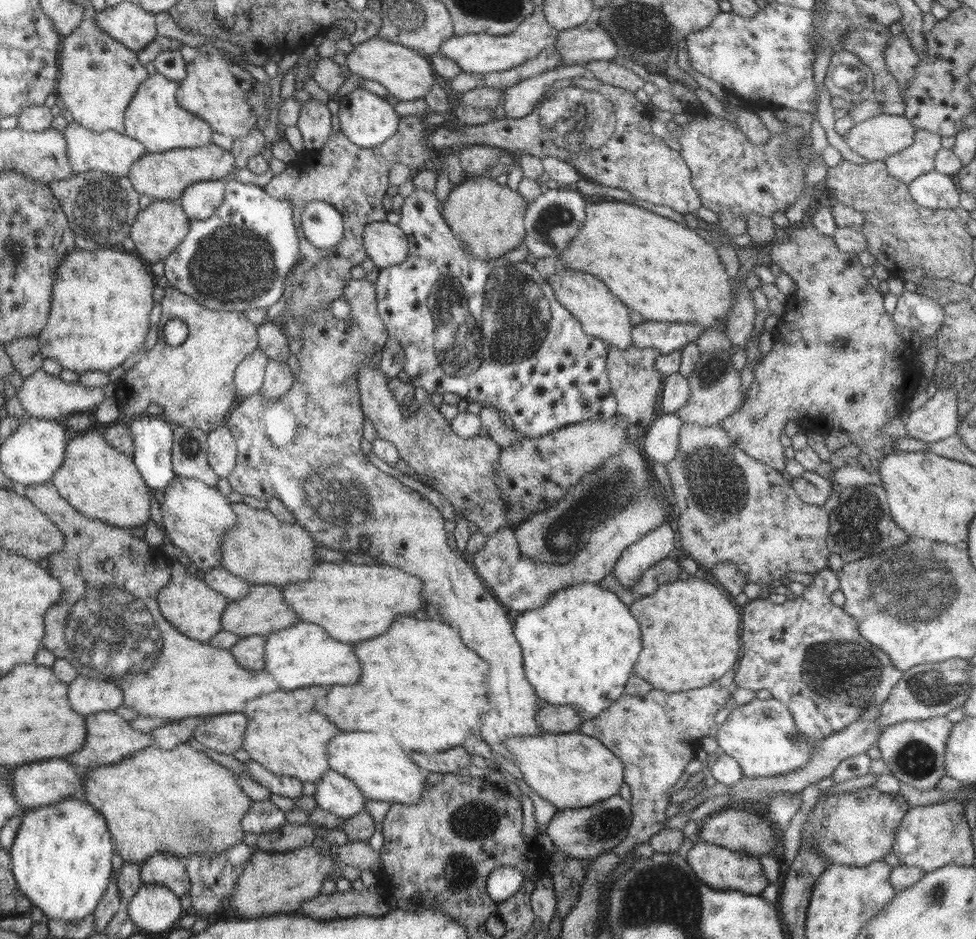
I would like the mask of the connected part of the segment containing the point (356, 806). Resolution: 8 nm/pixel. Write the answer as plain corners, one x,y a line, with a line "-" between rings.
330,769
315,782
313,797
318,808
346,819
364,811
367,801
352,780

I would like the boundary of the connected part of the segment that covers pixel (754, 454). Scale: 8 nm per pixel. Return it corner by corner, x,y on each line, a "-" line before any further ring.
812,224
791,226
787,233
790,239
776,243
767,259
778,264
792,278
796,290
788,297
786,310
774,328
772,350
754,366
755,379
748,389
746,401
718,427
724,429
748,456
784,472
786,457
778,444
785,425
790,421
814,420
814,426
822,432
847,432
853,444
860,448
857,460
852,462
877,475
881,458
896,451
893,449
896,439
884,434
882,427
900,413
907,413
908,398
912,398
916,390
916,384
908,383
909,369
916,366
915,348
902,338
884,309
884,295
864,278
862,269
865,266
856,252
842,252
832,236
820,234

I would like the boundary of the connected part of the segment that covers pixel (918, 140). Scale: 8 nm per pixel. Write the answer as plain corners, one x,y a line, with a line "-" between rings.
915,129
912,147
886,159
888,174
910,185
916,178
934,171
934,157
943,148
941,137
927,130

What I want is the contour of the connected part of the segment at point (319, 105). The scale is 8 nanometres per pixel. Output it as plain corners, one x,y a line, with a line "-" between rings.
311,98
301,103
296,127
304,138
305,151
322,150
322,146
331,139
332,114
328,112
327,104

